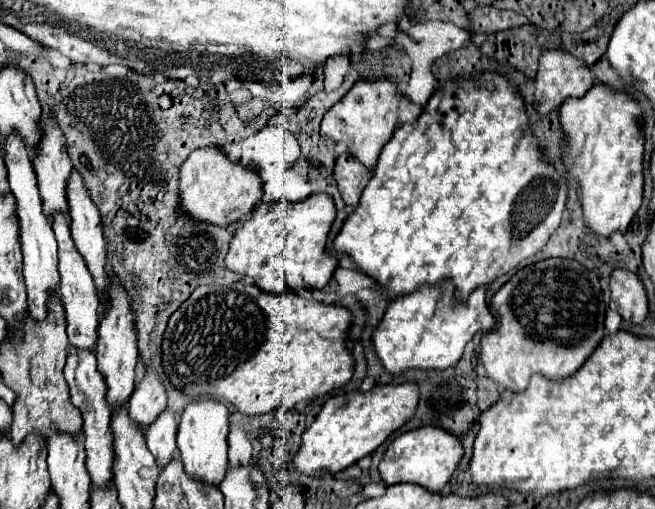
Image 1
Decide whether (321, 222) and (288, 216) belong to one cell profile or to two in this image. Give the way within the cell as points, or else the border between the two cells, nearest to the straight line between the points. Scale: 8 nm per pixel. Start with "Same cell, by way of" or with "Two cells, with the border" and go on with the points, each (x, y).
Same cell, by way of (319, 219)

